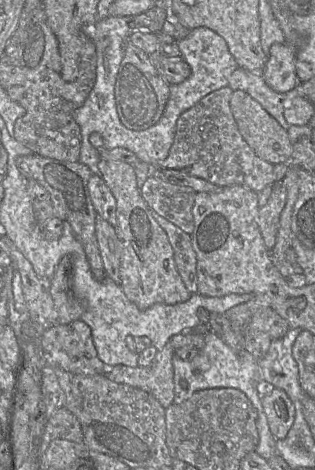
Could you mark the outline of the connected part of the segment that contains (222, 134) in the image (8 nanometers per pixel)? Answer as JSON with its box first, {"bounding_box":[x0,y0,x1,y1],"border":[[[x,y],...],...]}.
{"bounding_box":[153,87,276,192],"border":[[[223,87],[203,97],[182,113],[176,135],[166,159],[153,163],[153,169],[165,174],[194,176],[219,187],[240,185],[255,192],[276,182],[274,165],[259,158],[243,139],[230,109],[233,90]]]}

